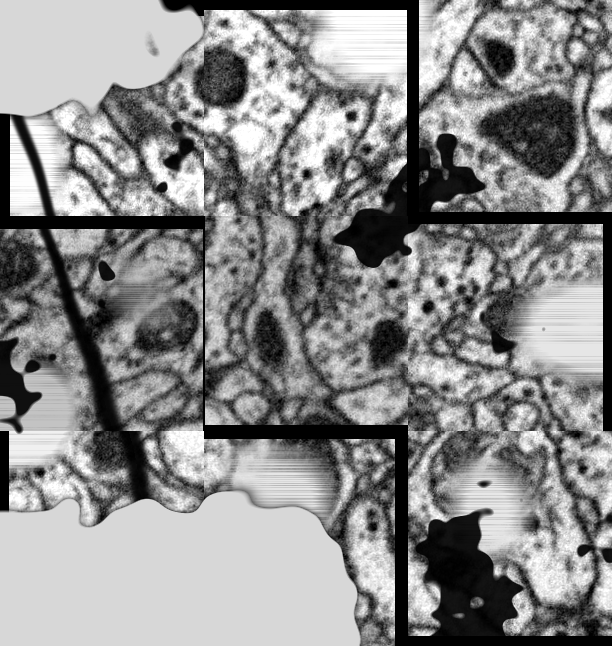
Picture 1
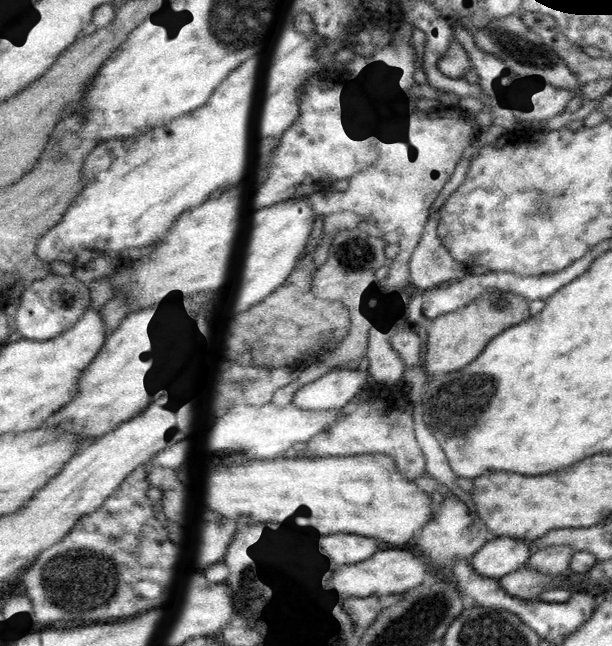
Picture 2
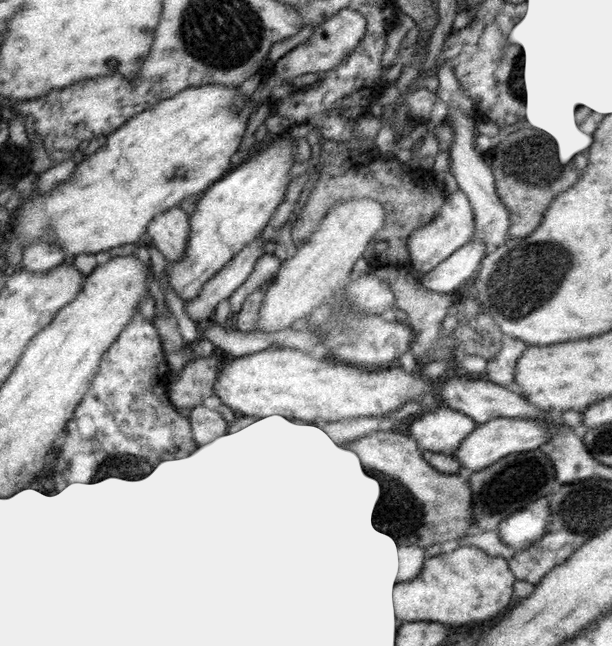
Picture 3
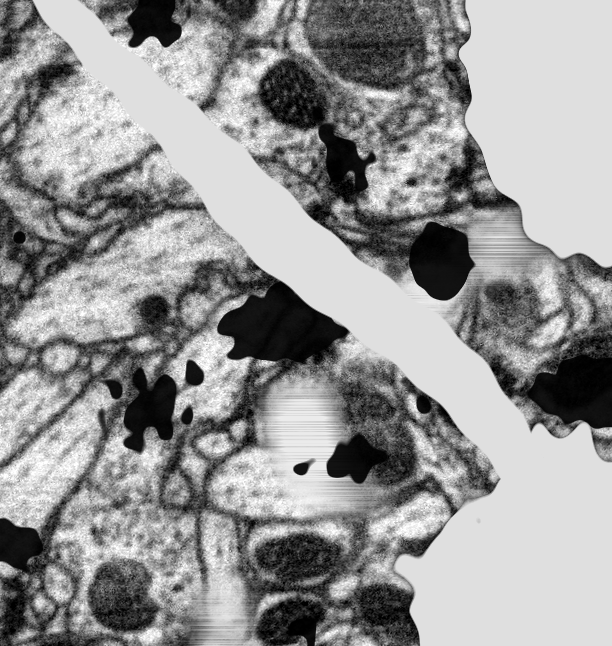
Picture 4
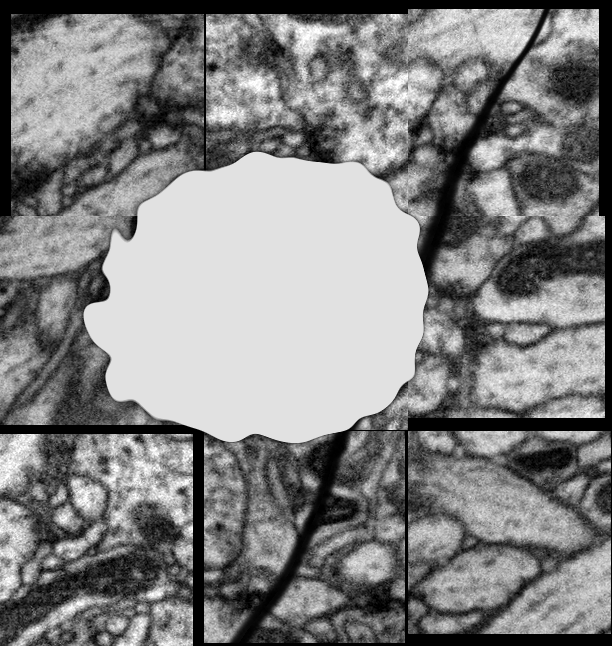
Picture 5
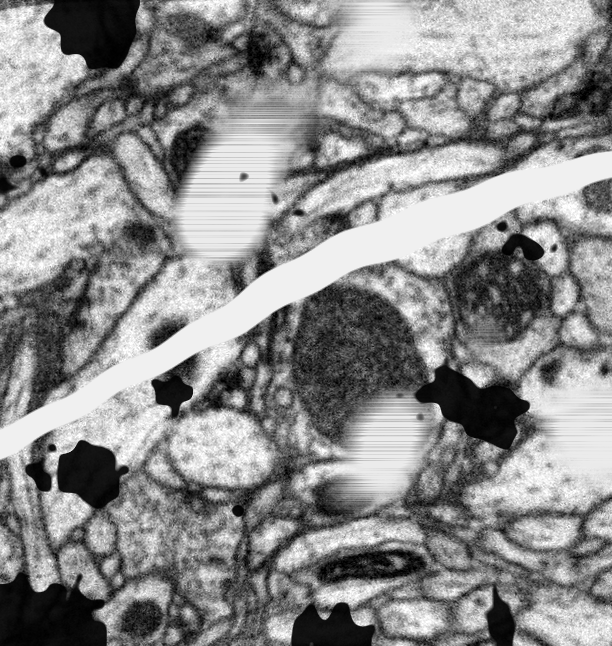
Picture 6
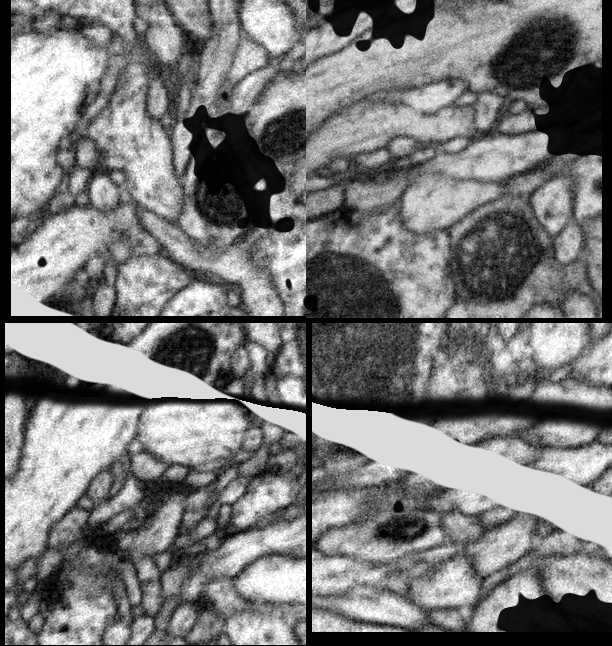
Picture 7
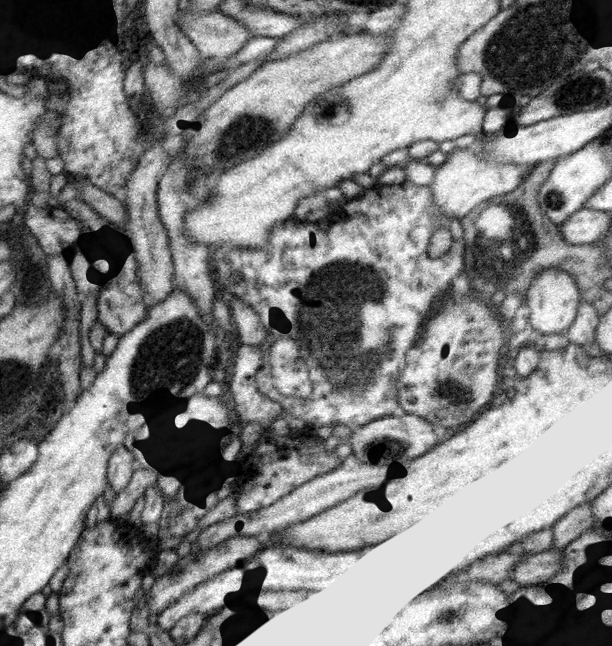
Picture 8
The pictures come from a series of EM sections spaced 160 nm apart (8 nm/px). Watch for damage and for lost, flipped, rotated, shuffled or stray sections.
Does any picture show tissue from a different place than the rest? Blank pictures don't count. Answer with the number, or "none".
1

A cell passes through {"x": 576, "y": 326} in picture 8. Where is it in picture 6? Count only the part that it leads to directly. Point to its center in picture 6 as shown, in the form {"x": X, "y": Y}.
{"x": 576, "y": 330}

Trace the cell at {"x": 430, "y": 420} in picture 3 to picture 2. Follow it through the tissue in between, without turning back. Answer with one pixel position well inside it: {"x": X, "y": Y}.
{"x": 343, "y": 549}

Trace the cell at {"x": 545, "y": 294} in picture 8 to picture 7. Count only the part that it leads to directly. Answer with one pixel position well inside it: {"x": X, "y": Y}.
{"x": 558, "y": 331}

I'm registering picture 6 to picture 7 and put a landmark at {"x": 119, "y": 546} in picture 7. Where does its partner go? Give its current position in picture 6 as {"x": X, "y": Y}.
{"x": 134, "y": 579}

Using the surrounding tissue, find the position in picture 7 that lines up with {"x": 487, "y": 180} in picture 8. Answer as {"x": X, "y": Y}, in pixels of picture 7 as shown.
{"x": 488, "y": 181}

